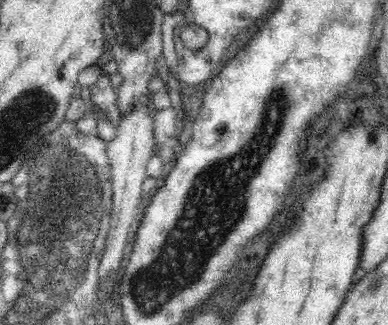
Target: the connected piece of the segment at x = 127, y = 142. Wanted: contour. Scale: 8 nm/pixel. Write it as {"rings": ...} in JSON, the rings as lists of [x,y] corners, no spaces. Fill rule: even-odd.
{"rings":[[[146,98],[144,99],[141,99],[139,102],[136,102],[136,104],[134,104],[134,106],[132,106],[132,108],[130,108],[130,110],[128,110],[128,112],[124,112],[124,114],[121,114],[121,118],[120,118],[120,121],[118,122],[118,125],[116,125],[116,134],[114,136],[114,138],[112,139],[112,142],[109,142],[107,143],[107,155],[108,155],[108,158],[109,158],[109,163],[110,163],[110,166],[111,166],[111,183],[112,183],[112,186],[113,186],[113,200],[114,200],[114,210],[112,210],[112,228],[110,228],[110,234],[108,234],[108,240],[106,240],[106,250],[104,250],[103,254],[102,254],[102,258],[100,260],[100,266],[98,266],[98,274],[99,274],[99,288],[98,288],[98,291],[97,291],[97,296],[98,296],[98,292],[101,291],[100,289],[100,286],[102,286],[103,282],[105,282],[107,280],[107,277],[108,276],[111,276],[111,277],[117,277],[117,275],[119,275],[119,273],[121,272],[122,270],[122,266],[123,266],[123,263],[121,263],[121,260],[122,260],[122,250],[124,250],[124,244],[126,244],[126,240],[128,240],[128,228],[130,228],[130,224],[132,224],[132,222],[134,222],[134,216],[136,216],[136,208],[138,208],[138,204],[141,203],[141,197],[142,197],[142,183],[143,183],[143,180],[146,178],[146,164],[148,162],[148,160],[151,158],[151,153],[152,153],[152,148],[154,148],[154,141],[153,141],[153,118],[150,117],[150,113],[148,112],[148,107],[146,107]]]}

